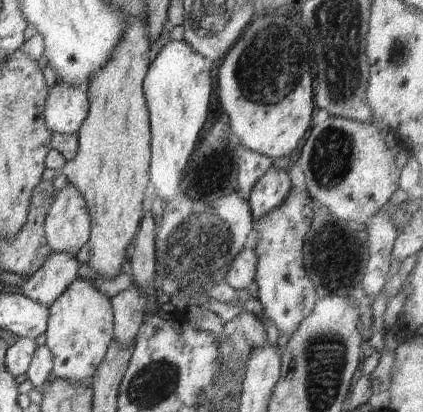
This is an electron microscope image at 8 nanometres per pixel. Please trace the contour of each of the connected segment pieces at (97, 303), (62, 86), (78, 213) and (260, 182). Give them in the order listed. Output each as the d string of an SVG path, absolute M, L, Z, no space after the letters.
M78 277L72 281L66 290L49 306L49 319L46 329L45 345L53 356L53 376L69 381L83 383L91 381L97 366L102 362L108 345L114 336L113 306L110 298L100 293L92 284L92 280Z
M58 81L49 86L43 117L53 133L73 135L83 125L89 98L80 87Z
M70 182L57 192L55 201L45 218L45 235L52 252L69 252L76 256L80 248L89 241L91 220L86 201L80 191Z
M270 167L257 178L247 198L254 220L277 209L291 188L290 176L285 169Z

